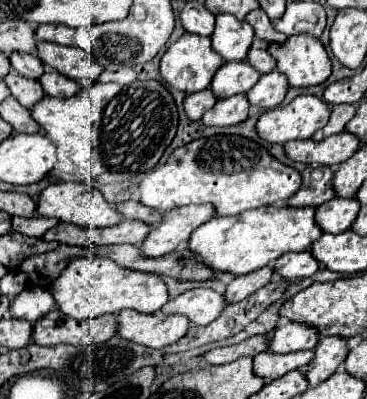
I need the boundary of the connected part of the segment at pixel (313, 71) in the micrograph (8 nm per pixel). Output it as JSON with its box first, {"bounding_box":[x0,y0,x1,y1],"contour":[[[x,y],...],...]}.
{"bounding_box":[270,35,332,87],"contour":[[[308,35],[288,37],[286,43],[270,45],[270,55],[278,61],[276,69],[288,77],[290,87],[310,87],[324,83],[332,65],[320,39]]]}

